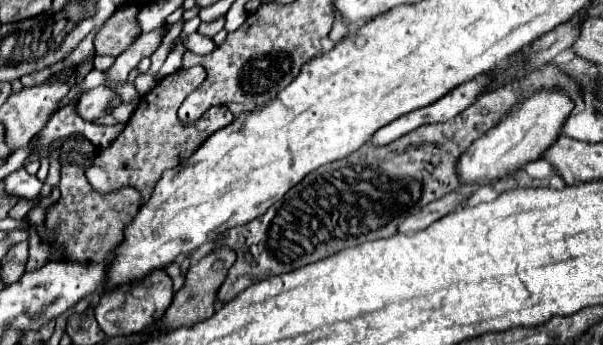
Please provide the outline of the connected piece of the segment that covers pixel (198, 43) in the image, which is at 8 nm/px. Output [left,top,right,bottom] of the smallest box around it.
[183,32,215,54]

